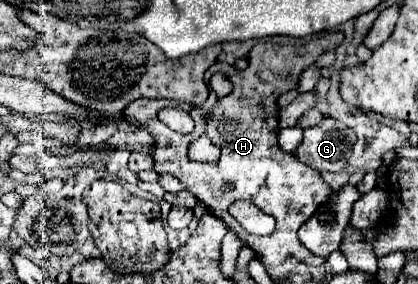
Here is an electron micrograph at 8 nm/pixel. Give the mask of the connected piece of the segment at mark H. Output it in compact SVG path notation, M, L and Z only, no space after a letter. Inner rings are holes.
M322 32L314 34L308 40L288 38L288 36L274 36L264 38L262 42L256 42L256 46L250 50L248 66L244 70L238 70L236 66L230 66L226 62L216 62L212 68L208 68L204 80L210 82L210 76L214 72L224 72L232 84L232 94L218 98L216 92L210 92L208 100L200 106L190 104L176 104L170 100L134 100L128 104L128 108L122 112L124 120L128 124L138 124L140 128L146 128L152 132L156 144L154 144L154 160L156 160L156 172L160 174L172 174L176 176L186 190L190 190L212 216L224 220L224 224L238 234L238 238L254 250L254 254L260 258L260 262L270 266L280 266L288 256L298 258L306 264L318 264L324 262L318 256L312 256L308 248L298 240L296 232L298 228L314 214L314 210L328 200L332 190L328 184L320 178L320 174L306 164L302 164L296 156L288 156L286 152L280 152L280 146L276 144L276 130L278 130L278 98L294 90L298 86L300 74L316 62L320 54L326 50L334 50L344 42L342 32ZM166 106L178 106L186 110L194 120L194 130L190 134L178 134L170 130L166 124L158 120L158 112ZM200 136L208 136L212 144L220 148L220 158L216 162L194 162L188 158L188 144ZM222 182L232 182L232 190L224 190ZM234 200L248 200L254 202L260 210L266 214L272 214L276 218L276 230L270 236L252 236L246 230L240 228L240 224L228 214L228 206Z

